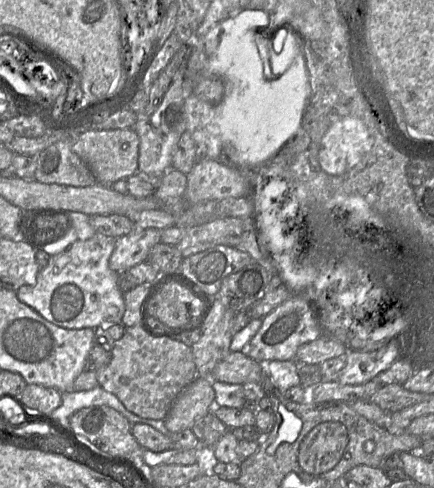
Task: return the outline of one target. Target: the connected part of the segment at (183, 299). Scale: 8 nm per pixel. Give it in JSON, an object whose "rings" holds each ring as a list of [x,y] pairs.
{"rings":[[[166,283],[150,300],[151,317],[171,327],[185,327],[198,320],[206,311],[207,302],[184,283]]]}

